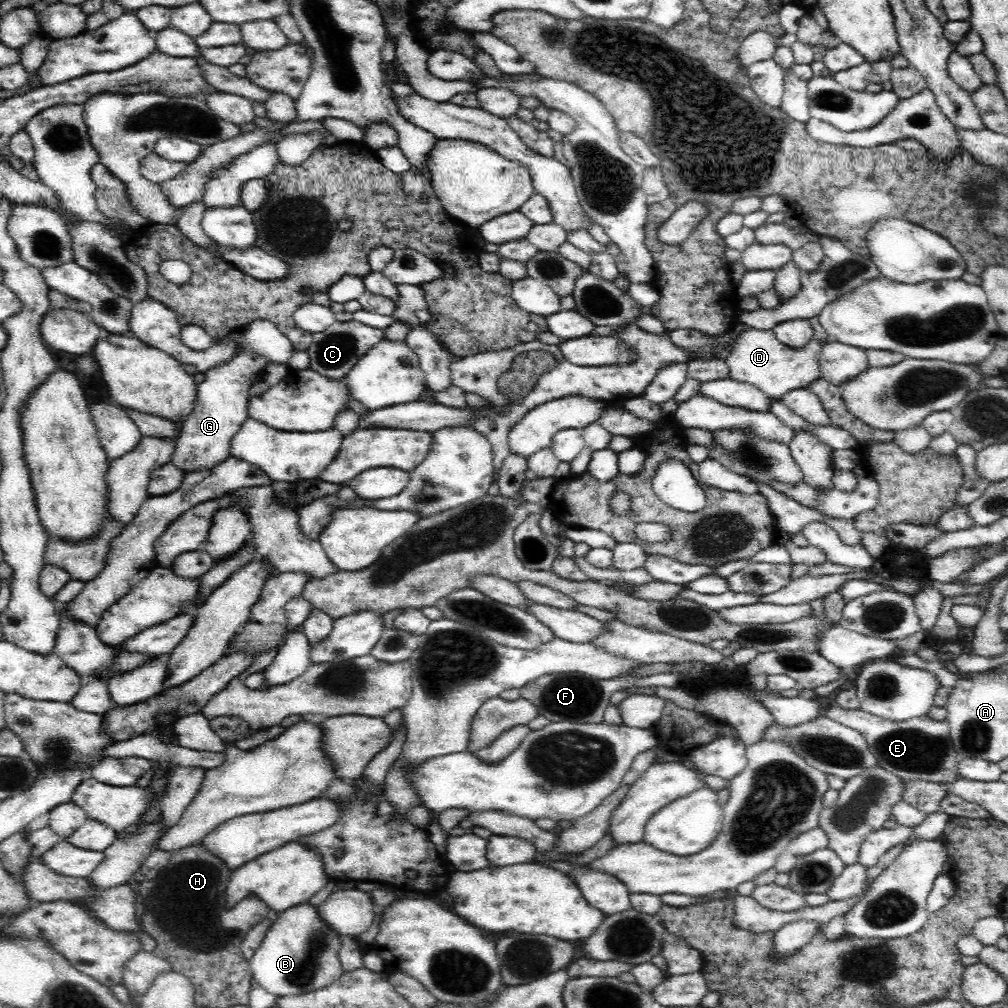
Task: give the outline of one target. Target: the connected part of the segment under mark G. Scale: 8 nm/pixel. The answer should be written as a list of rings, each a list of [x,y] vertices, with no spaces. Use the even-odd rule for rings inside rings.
[[[238,351],[229,363],[212,368],[206,373],[206,380],[198,385],[196,402],[192,414],[179,429],[174,452],[170,462],[186,473],[213,469],[231,456],[231,442],[243,422],[249,418],[247,413],[248,392],[254,380],[268,361],[262,357],[252,357],[252,353]]]

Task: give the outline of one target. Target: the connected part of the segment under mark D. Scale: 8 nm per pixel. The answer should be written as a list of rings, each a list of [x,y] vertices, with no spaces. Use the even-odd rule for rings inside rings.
[[[746,328],[733,342],[724,363],[728,368],[727,378],[736,382],[746,382],[758,388],[766,397],[780,399],[786,392],[807,389],[808,386],[821,378],[818,367],[818,354],[822,343],[812,339],[805,347],[798,350],[778,342],[773,331]]]

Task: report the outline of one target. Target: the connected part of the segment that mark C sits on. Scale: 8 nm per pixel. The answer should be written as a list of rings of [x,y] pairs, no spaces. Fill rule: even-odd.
[[[356,320],[349,322],[335,321],[326,330],[312,334],[313,341],[308,347],[310,356],[309,368],[316,370],[327,378],[342,379],[346,374],[350,374],[353,366],[359,361],[361,356],[372,346],[378,344],[384,338],[384,331],[372,326],[366,326]]]

